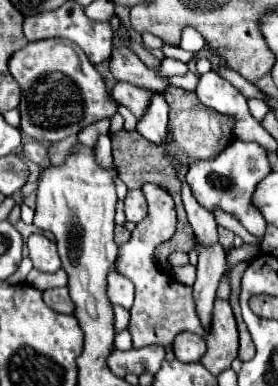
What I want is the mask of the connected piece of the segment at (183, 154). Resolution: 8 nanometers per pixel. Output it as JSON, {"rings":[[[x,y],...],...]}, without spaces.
{"rings":[[[170,87],[170,89],[166,89],[164,97],[170,105],[170,121],[168,121],[166,143],[162,143],[162,145],[150,143],[138,131],[126,131],[126,129],[120,129],[118,133],[112,135],[114,163],[118,163],[120,179],[124,179],[124,185],[128,187],[128,191],[142,189],[146,183],[152,183],[152,185],[158,185],[158,187],[166,189],[174,199],[178,220],[176,233],[174,233],[172,239],[158,245],[156,255],[154,255],[158,265],[162,265],[162,267],[166,265],[166,257],[172,251],[186,251],[188,253],[194,247],[192,229],[190,229],[190,223],[186,219],[186,211],[181,199],[182,181],[178,179],[178,173],[176,173],[174,165],[180,163],[180,161],[190,165],[192,161],[214,159],[220,153],[222,137],[230,137],[230,135],[224,135],[222,115],[218,111],[208,109],[206,105],[202,105],[198,101],[198,97],[194,97],[192,91],[184,91],[180,87]]]}

